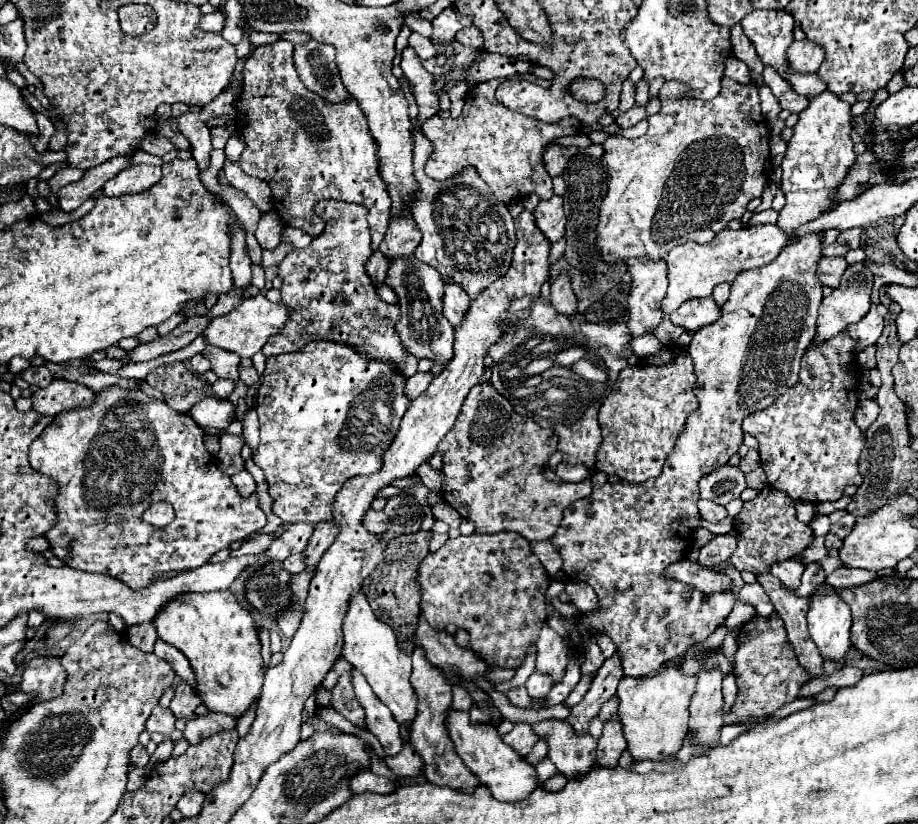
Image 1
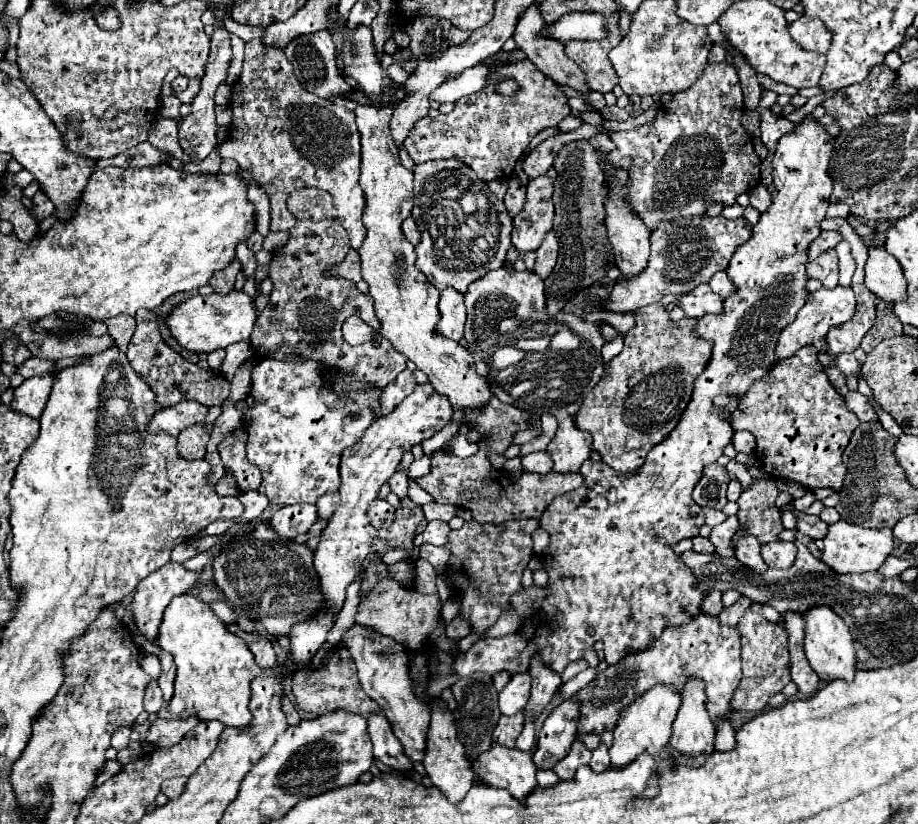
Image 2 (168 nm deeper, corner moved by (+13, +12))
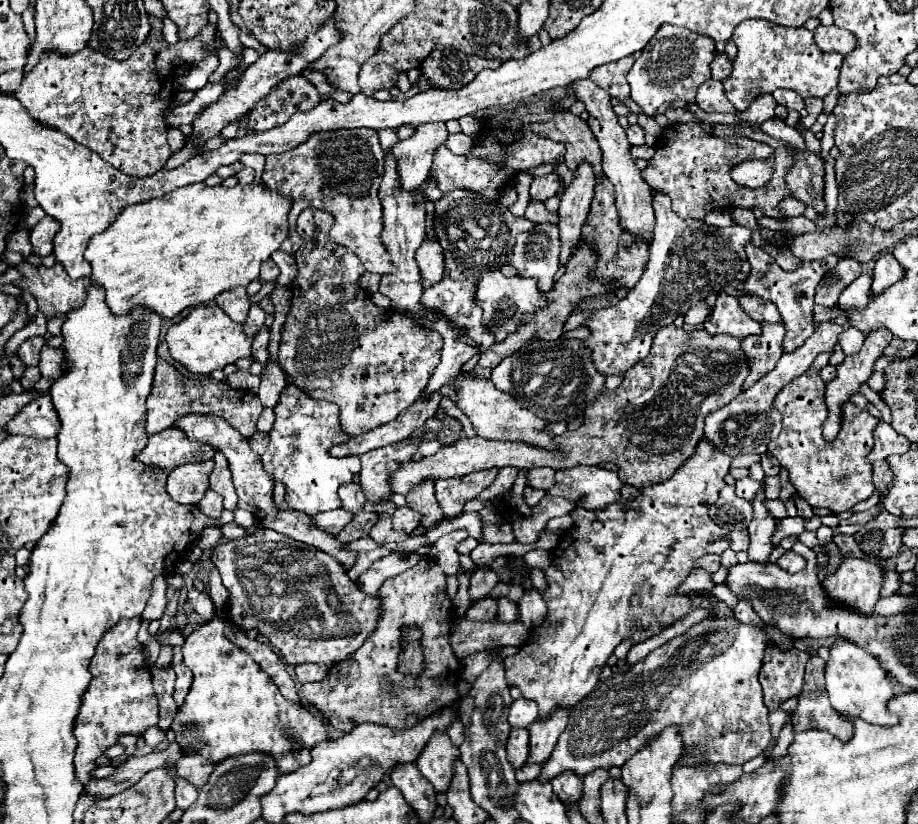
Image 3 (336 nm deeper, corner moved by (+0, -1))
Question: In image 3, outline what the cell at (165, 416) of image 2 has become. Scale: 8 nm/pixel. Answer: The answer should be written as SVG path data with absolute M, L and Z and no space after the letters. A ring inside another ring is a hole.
M168 428L148 438L146 448L136 456L142 464L172 472L182 464L196 464L214 458L214 450L202 442L190 442L180 428Z

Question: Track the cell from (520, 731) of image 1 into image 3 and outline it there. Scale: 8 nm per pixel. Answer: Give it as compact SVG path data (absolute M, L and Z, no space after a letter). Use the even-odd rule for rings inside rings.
M512 728L508 736L506 752L508 752L508 762L514 768L520 768L528 758L528 730Z

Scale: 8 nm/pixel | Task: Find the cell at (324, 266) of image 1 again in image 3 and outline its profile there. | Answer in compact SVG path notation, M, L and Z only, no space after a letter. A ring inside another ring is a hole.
M306 208L306 212L302 212L298 216L298 234L306 240L304 246L294 254L296 258L296 264L298 264L298 276L296 280L292 282L292 306L290 306L290 312L288 312L288 318L286 318L286 324L284 324L284 330L282 330L282 340L280 340L280 366L282 370L290 376L290 382L296 384L300 390L304 390L304 394L308 394L310 398L314 400L328 400L328 402L334 402L340 406L340 424L344 428L344 432L348 436L360 436L364 432L370 432L372 428L378 428L380 424L388 424L392 422L404 408L408 408L416 398L420 398L420 394L424 392L432 372L436 370L436 364L440 362L440 348L442 348L442 340L440 340L440 334L434 332L434 330L426 330L426 328L416 328L416 324L412 324L412 318L408 316L400 316L396 310L392 308L378 308L372 300L370 300L370 294L368 292L362 292L360 286L358 286L358 280L360 276L366 272L362 262L356 260L356 256L352 256L352 252L336 242L332 242L328 238L328 232L332 228L332 216L326 214L326 212L320 212L316 208Z

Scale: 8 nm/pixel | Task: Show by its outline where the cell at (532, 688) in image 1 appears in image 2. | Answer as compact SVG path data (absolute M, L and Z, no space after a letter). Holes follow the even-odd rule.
M513 675L511 681L499 693L499 709L503 715L515 715L523 711L529 699L531 675Z

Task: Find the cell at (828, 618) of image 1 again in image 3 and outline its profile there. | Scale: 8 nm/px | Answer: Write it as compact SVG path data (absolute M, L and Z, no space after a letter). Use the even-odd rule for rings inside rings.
M838 638L836 644L830 648L830 660L826 664L826 692L838 714L862 718L878 726L898 724L898 716L890 714L886 708L888 700L896 696L892 690L892 682L888 680L888 674L880 668L880 662L872 654L868 654L854 642Z

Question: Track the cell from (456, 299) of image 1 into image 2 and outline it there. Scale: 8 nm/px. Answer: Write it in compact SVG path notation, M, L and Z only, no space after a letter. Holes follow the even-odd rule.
M453 287L443 289L439 299L439 313L441 313L441 321L437 323L435 329L441 335L447 335L449 339L459 341L463 337L463 325L465 325L463 293L455 291Z

